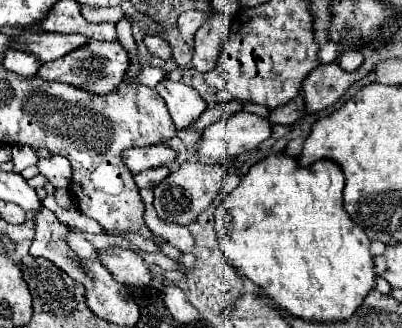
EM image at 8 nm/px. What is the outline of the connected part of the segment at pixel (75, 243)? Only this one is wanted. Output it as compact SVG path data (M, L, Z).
M69 231L69 233L65 235L65 241L67 241L67 245L77 253L77 257L97 261L93 245L91 245L91 243L81 235L81 233L77 233L77 231Z

